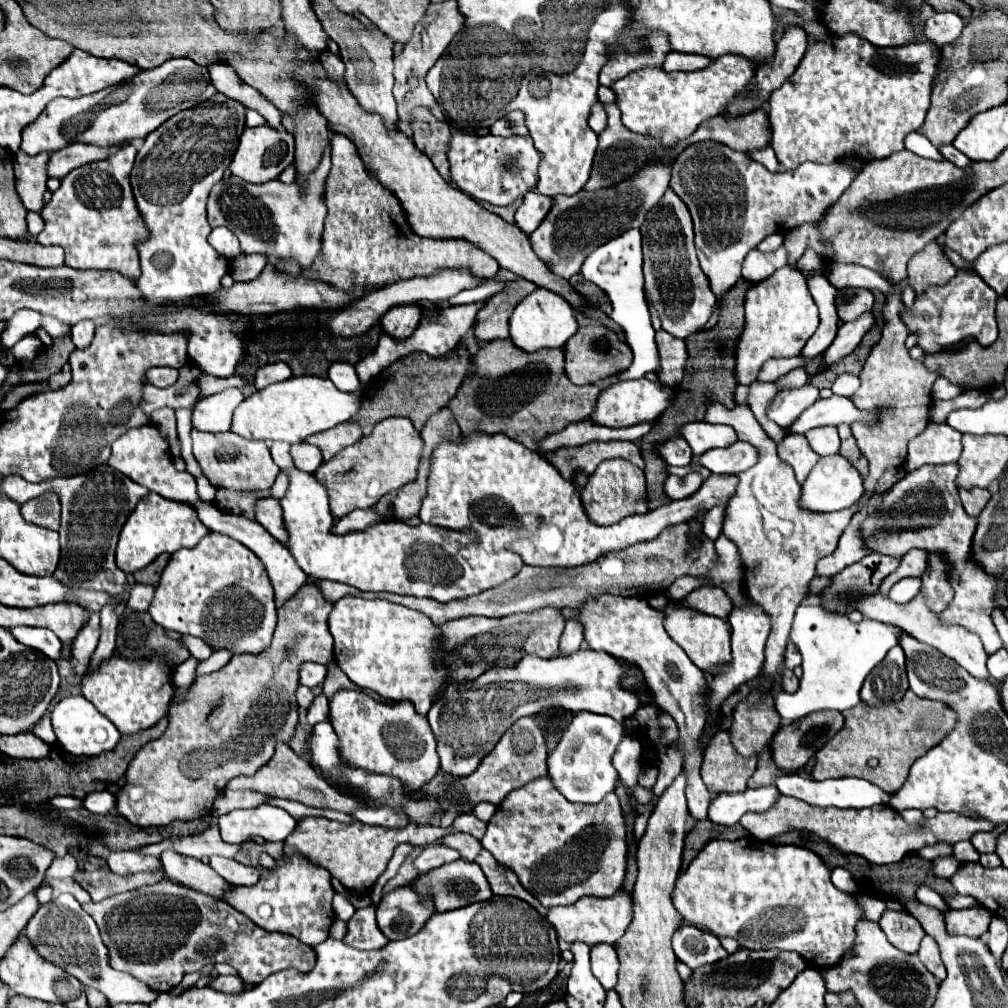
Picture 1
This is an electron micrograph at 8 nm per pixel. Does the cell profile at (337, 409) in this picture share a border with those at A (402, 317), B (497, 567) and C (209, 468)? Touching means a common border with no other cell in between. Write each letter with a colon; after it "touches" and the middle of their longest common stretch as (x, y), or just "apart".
A: apart
B: touches (280, 441)
C: touches (247, 438)

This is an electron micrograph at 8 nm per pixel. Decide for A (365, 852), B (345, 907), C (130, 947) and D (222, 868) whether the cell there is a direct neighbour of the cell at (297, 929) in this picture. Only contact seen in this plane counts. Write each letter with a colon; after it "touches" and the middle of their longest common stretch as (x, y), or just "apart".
A: touches (310, 860)
B: touches (332, 906)
C: touches (266, 929)
D: touches (250, 885)

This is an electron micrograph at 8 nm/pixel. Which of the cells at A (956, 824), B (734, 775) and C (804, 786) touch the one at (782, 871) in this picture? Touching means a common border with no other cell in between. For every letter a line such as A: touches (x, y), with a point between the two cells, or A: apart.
A: touches (757, 840)
B: apart
C: apart

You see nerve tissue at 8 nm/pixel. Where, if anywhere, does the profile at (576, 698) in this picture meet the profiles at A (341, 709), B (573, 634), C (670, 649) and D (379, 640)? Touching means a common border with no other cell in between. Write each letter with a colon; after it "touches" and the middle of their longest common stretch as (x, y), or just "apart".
A: touches (433, 735)
B: touches (571, 654)
C: touches (621, 659)
D: touches (429, 708)

